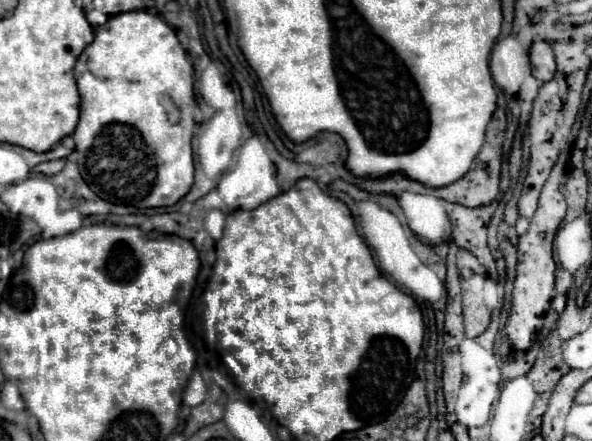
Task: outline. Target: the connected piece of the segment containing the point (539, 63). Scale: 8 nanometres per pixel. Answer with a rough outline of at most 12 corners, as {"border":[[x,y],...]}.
{"border":[[532,43],[530,61],[536,79],[550,81],[556,73],[552,47]]}

